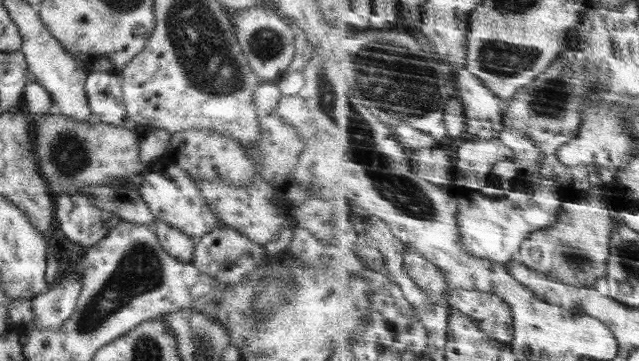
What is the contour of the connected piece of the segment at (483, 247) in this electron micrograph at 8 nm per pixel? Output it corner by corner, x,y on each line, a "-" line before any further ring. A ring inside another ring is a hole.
543,178
539,182
539,188
533,192
527,192
527,200
523,204
523,192
513,190
505,198
489,198
481,192
459,192
465,194
460,203
459,226
463,235
466,249
475,258
497,262
507,266
521,252
523,243
538,230
555,226
561,218
561,186
555,179
-
475,194
475,200
473,200

